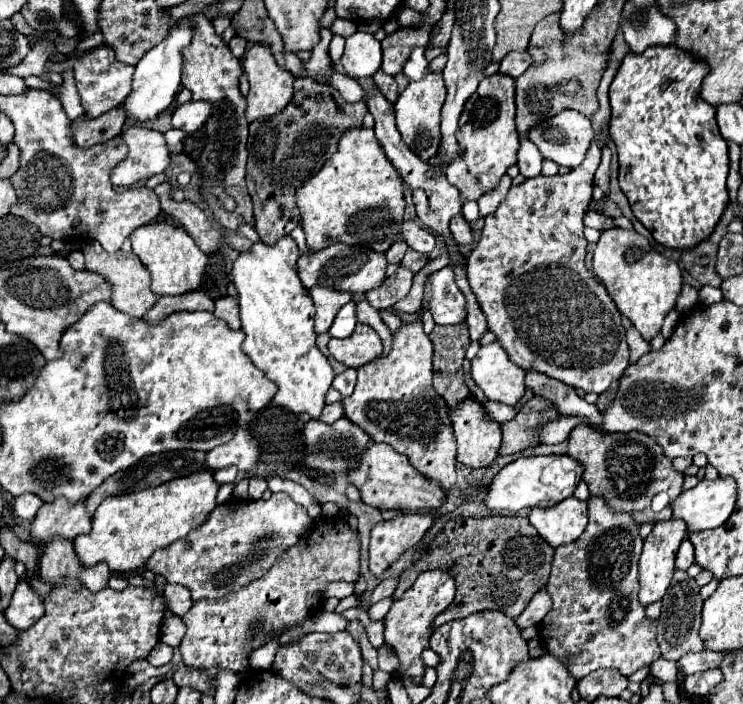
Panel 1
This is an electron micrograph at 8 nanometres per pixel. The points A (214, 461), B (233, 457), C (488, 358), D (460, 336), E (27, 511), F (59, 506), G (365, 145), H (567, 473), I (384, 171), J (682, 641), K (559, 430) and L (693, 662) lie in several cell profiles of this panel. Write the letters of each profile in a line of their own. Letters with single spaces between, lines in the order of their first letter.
A B
C
D
E
F
G I
H
J
K
L

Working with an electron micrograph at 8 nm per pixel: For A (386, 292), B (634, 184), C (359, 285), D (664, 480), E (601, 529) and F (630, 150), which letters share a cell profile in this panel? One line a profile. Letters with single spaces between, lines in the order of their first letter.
A
B F
C
D
E

